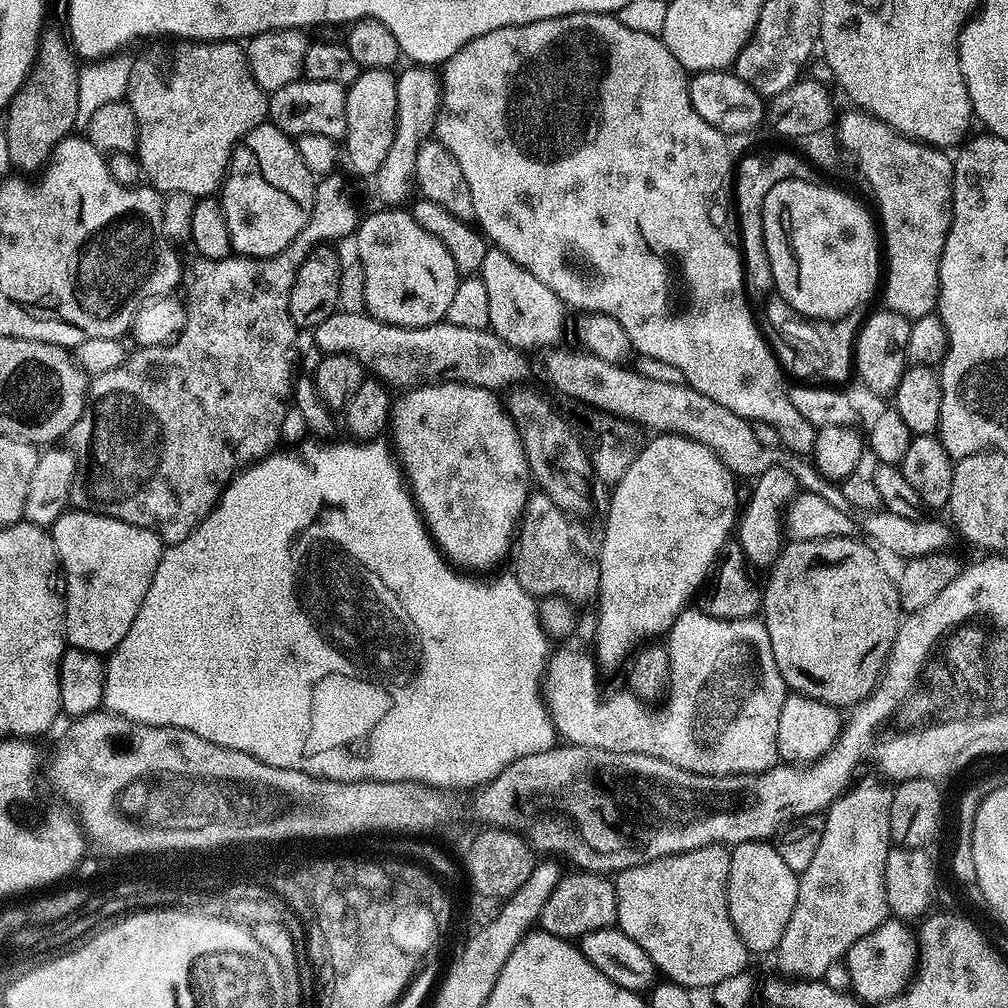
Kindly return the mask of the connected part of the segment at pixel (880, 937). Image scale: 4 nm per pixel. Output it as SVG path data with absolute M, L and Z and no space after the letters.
M889 918L883 920L874 930L870 930L870 934L858 938L858 942L854 942L854 946L850 946L846 957L848 980L852 983L850 988L856 999L865 1005L876 1004L876 1006L880 1006L883 1005L884 1001L894 999L895 996L900 995L912 983L914 977L917 975L918 936L913 929L911 932L907 927L911 928L903 919Z

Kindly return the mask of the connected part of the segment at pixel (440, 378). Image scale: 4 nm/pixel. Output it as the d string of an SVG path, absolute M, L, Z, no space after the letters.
M336 311L325 322L313 329L312 340L325 355L344 355L354 357L363 367L381 383L389 387L402 386L407 390L422 384L467 383L479 388L508 390L523 385L530 374L530 364L521 349L510 347L495 332L484 329L471 330L462 326L454 326L447 320L426 327L402 328L395 324L382 323L366 312L346 314Z

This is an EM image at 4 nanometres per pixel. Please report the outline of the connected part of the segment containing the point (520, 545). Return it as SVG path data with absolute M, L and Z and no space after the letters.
M536 490L529 495L510 552L516 580L529 596L557 596L573 606L597 599L600 591L598 548L580 524L583 523L563 512L545 492Z

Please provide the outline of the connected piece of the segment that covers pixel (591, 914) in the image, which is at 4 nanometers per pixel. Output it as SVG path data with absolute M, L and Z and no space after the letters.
M572 870L569 876L568 873L561 875L558 886L554 886L554 894L550 894L546 906L542 906L538 924L543 931L573 942L594 930L613 927L616 924L615 883L598 872Z

